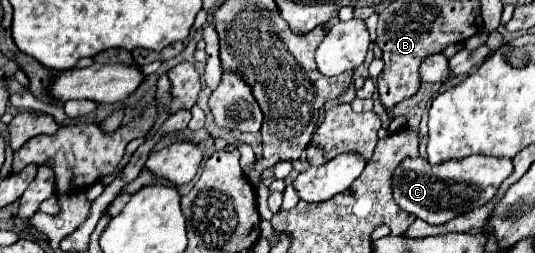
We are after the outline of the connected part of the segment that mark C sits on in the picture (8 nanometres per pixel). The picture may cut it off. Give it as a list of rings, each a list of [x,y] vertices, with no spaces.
[[[470,155],[464,159],[452,159],[450,167],[432,167],[426,159],[406,157],[392,175],[394,201],[406,213],[428,221],[430,225],[442,225],[456,215],[482,207],[496,195],[500,183],[512,173],[512,161],[506,157],[482,157]]]

